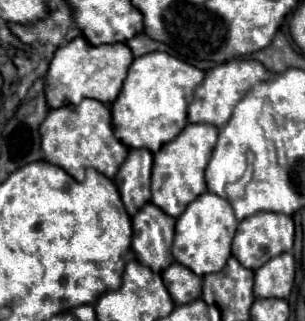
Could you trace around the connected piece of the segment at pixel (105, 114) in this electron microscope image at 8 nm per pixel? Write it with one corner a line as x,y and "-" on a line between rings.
82,100
78,106
66,106
50,110
40,124
42,152
46,162
64,168
74,180
82,182
86,168
96,168
106,178
114,178
120,164
128,156
128,148
118,142
110,128
110,108
98,100

